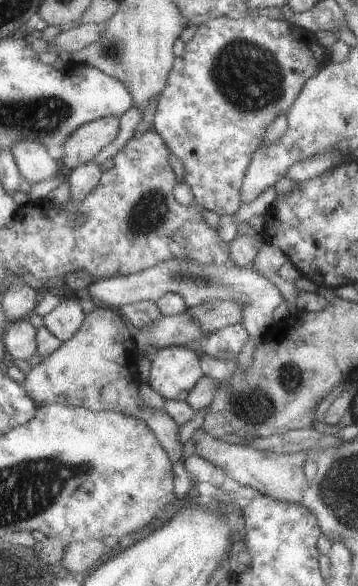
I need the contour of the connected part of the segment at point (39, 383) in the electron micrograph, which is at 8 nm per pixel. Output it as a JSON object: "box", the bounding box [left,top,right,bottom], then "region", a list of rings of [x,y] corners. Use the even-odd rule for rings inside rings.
{"box":[21,306,183,464],"region":[[[97,306],[89,312],[79,326],[79,330],[63,342],[53,354],[33,366],[23,374],[21,388],[31,398],[31,402],[39,406],[71,406],[83,408],[93,414],[97,412],[113,412],[125,414],[127,418],[135,418],[151,430],[155,440],[167,452],[171,464],[175,460],[183,460],[181,448],[177,444],[177,424],[163,412],[155,408],[147,408],[139,396],[139,372],[137,372],[137,346],[131,338],[127,324],[119,318],[117,310]]]}

